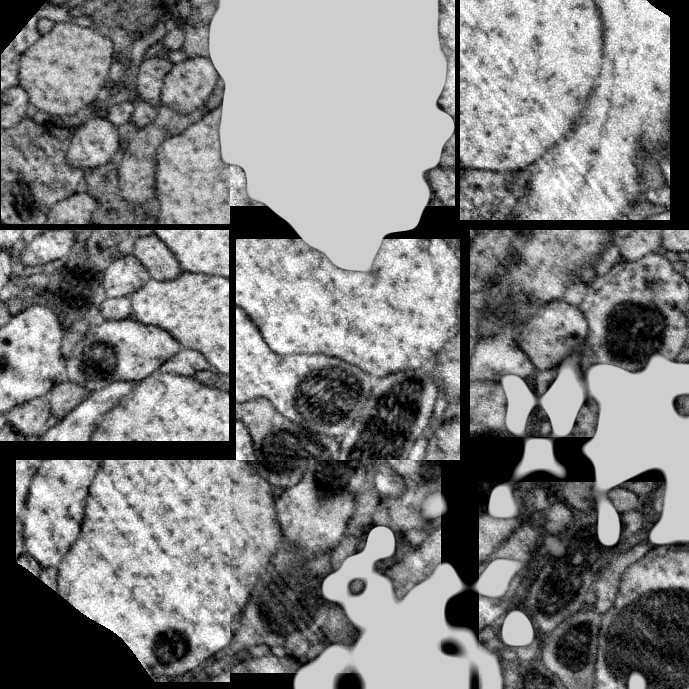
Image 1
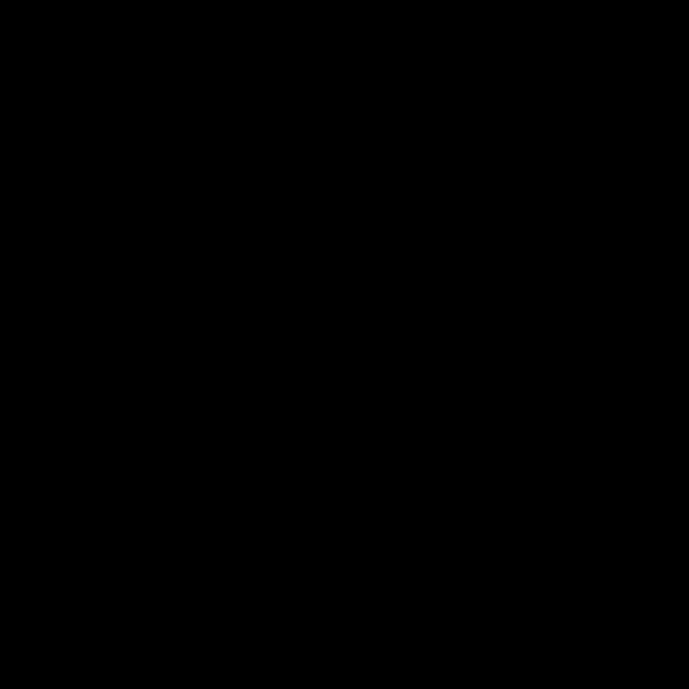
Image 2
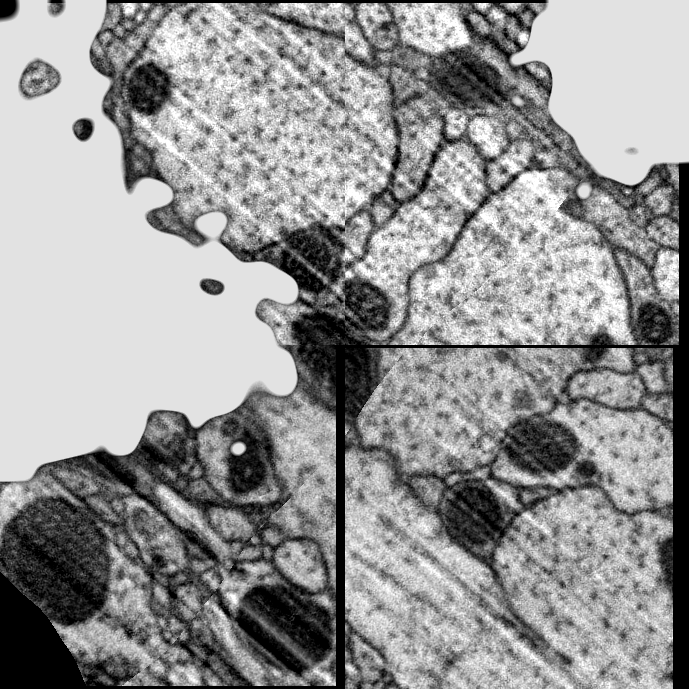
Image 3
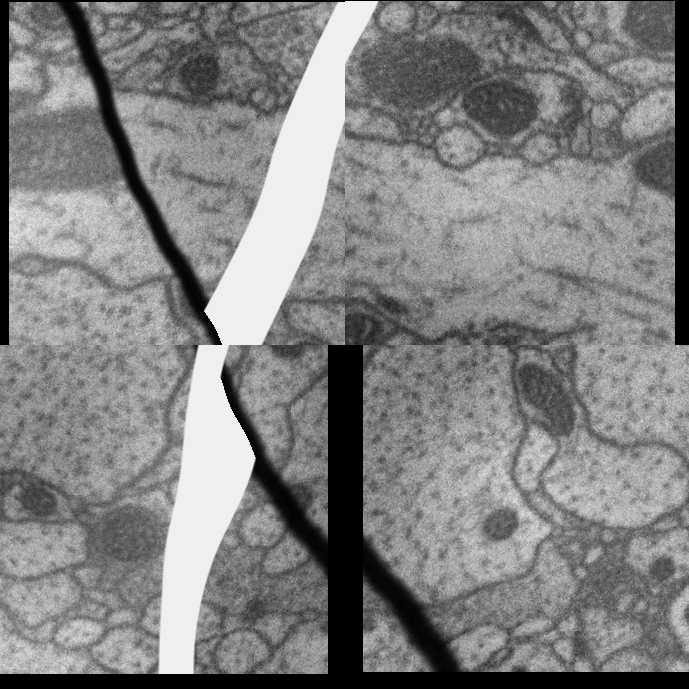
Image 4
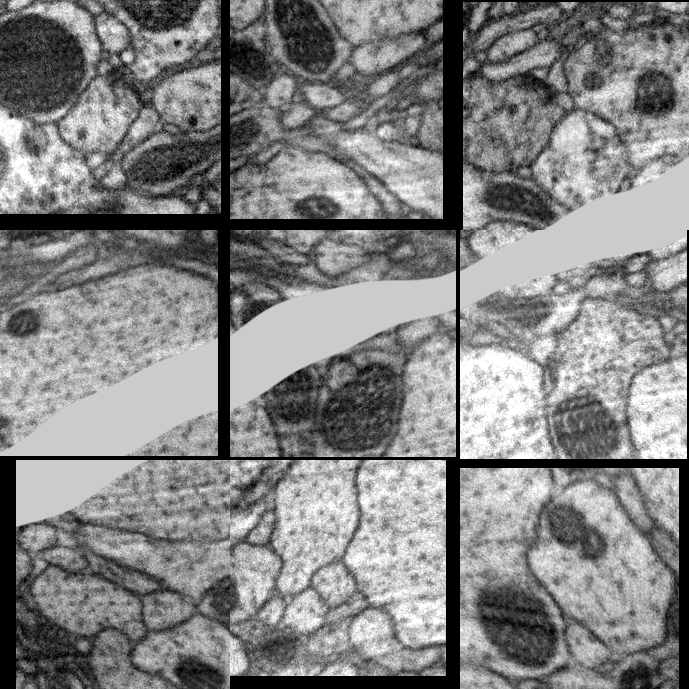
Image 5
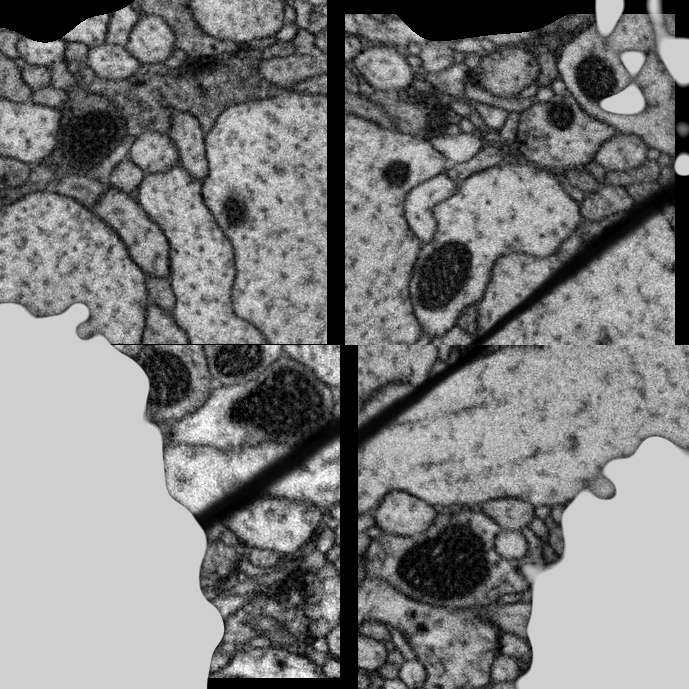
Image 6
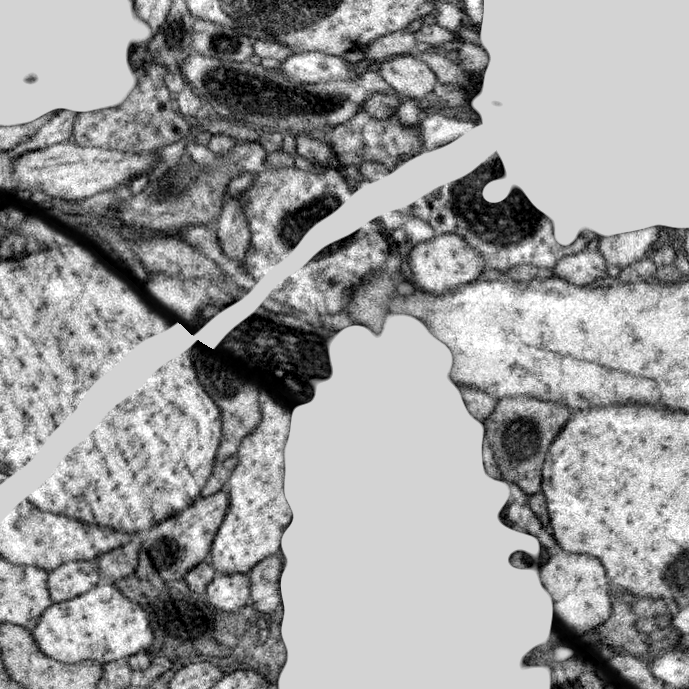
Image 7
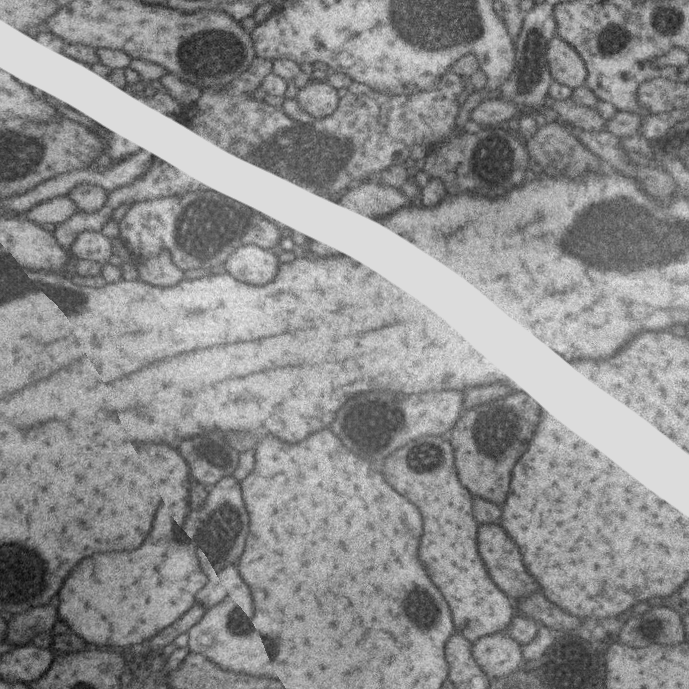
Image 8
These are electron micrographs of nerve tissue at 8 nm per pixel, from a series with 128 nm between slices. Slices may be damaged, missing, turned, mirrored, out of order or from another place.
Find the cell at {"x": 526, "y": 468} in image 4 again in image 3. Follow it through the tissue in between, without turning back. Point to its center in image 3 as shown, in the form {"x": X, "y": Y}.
{"x": 606, "y": 386}

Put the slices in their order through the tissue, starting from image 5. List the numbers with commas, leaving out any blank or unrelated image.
5, 1, 7, 3, 6, 8, 4

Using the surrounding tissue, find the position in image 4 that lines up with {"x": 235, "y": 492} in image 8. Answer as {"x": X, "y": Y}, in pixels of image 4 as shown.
{"x": 524, "y": 366}

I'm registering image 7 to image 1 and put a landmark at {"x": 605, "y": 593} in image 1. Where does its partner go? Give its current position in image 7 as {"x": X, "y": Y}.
{"x": 278, "y": 56}

